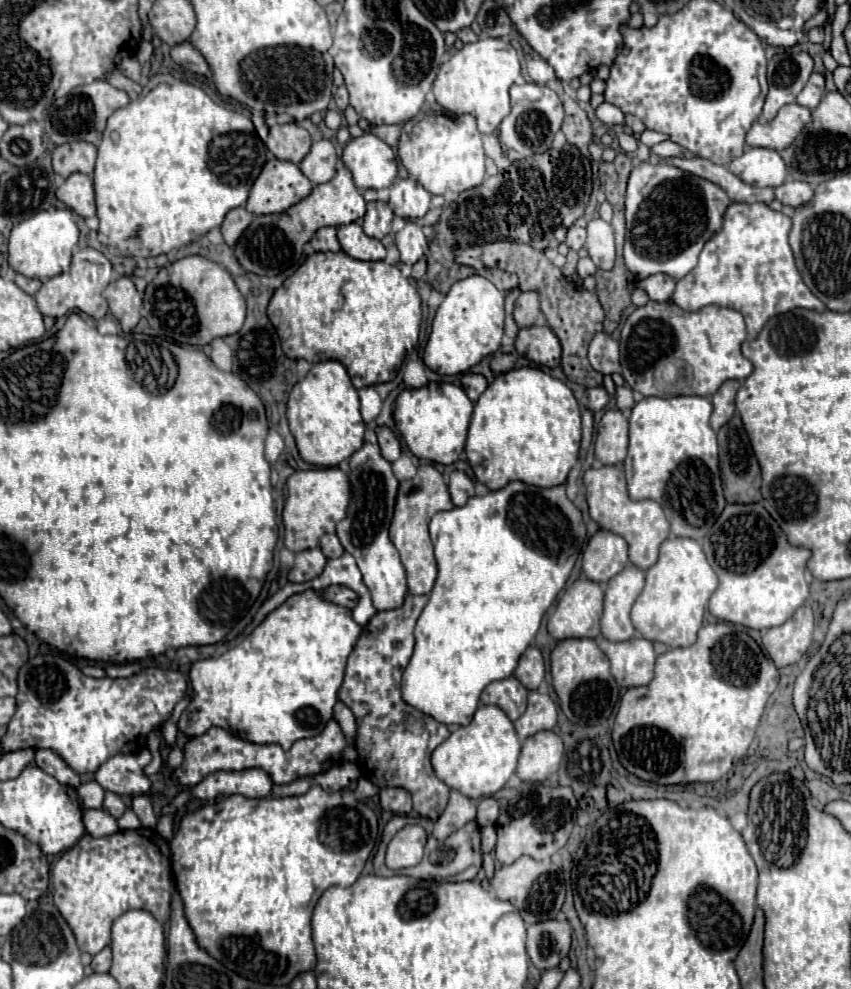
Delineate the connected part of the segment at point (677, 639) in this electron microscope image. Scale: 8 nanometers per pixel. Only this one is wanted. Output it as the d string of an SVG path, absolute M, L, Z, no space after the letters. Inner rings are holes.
M668 538L660 546L658 562L644 572L644 590L634 602L632 622L636 632L652 642L662 642L670 648L692 646L702 626L710 596L718 588L718 576L710 568L700 542L692 538Z

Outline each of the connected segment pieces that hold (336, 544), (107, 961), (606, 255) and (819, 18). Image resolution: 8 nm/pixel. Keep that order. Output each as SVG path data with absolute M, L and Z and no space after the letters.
M326 534L326 536L322 536L322 540L320 540L320 550L324 552L326 558L338 558L338 556L344 554L344 548L342 548L342 544L340 544L340 540L338 540L336 534Z
M106 946L102 952L98 952L94 958L92 958L92 970L94 972L108 972L110 970L110 964L112 964L112 950Z
M590 220L586 230L588 230L588 240L586 240L584 248L588 250L592 262L600 270L614 268L616 250L614 250L612 226L608 222L604 222L604 220Z
M822 8L816 16L812 16L812 18L808 20L806 30L814 28L814 26L826 26L826 24L830 24L830 14L828 14L828 10L826 10L826 8Z

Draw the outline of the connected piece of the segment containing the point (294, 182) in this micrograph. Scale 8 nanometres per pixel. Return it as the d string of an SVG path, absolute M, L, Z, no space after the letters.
M274 158L266 162L258 180L254 182L246 210L256 216L284 212L286 208L298 204L298 200L310 196L312 188L312 182L296 164Z

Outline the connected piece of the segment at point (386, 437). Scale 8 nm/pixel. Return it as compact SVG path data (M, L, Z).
M378 426L374 432L378 436L378 444L380 444L382 456L388 462L396 462L398 456L400 456L400 444L398 444L398 438L394 436L394 432L390 428L386 428L386 426Z

